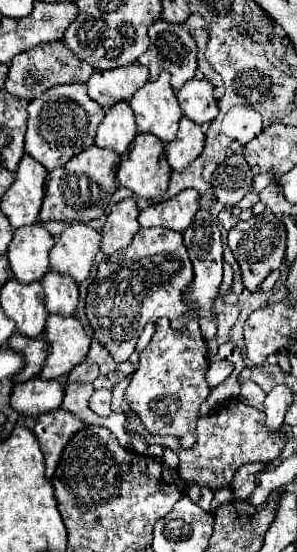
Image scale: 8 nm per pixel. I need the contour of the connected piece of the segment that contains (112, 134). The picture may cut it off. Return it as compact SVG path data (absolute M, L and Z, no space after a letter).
M120 102L114 104L100 122L96 146L110 148L116 154L124 154L134 136L136 136L136 124L130 102Z

